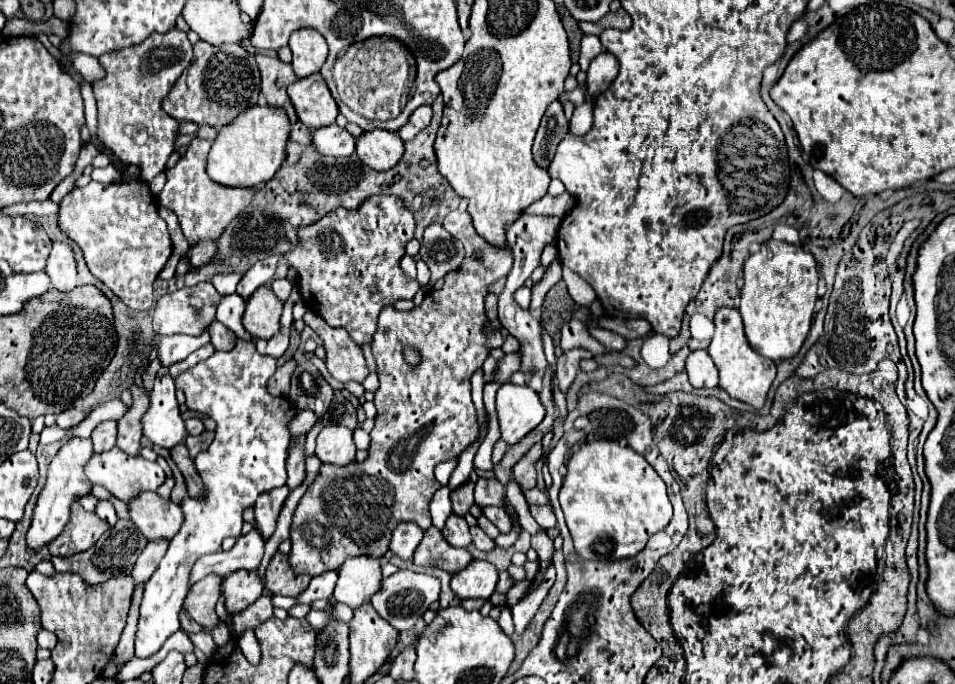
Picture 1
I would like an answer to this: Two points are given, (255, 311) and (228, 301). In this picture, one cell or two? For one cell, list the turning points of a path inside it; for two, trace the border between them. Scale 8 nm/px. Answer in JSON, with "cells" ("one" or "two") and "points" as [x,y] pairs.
{"cells":"two","points":[[246,299],[245,310],[243,311],[241,321],[243,329],[254,340]]}

